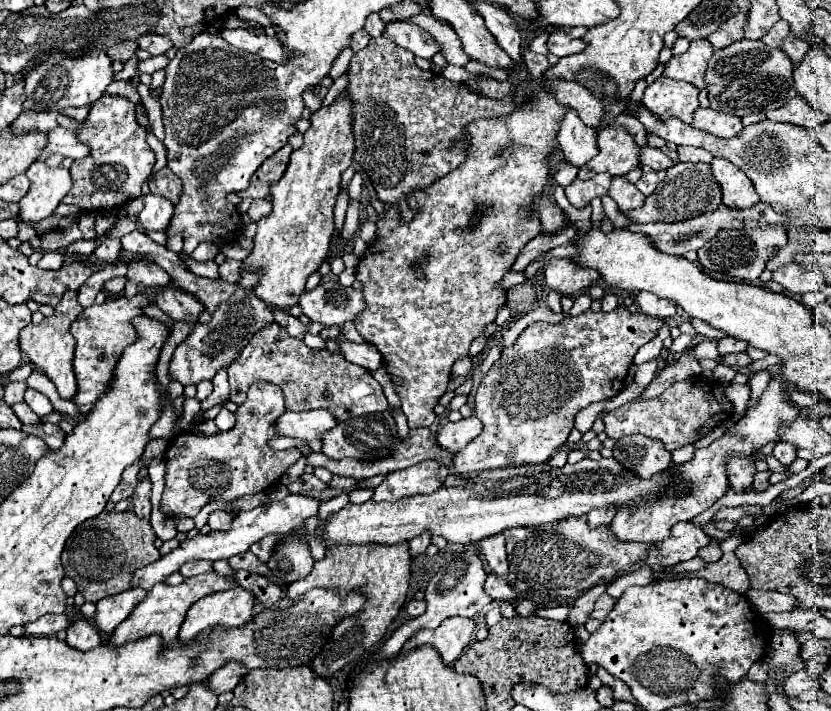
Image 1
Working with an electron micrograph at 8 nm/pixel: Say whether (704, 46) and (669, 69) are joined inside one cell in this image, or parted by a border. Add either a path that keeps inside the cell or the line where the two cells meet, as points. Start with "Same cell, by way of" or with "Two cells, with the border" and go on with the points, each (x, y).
Same cell, by way of (688, 67)

